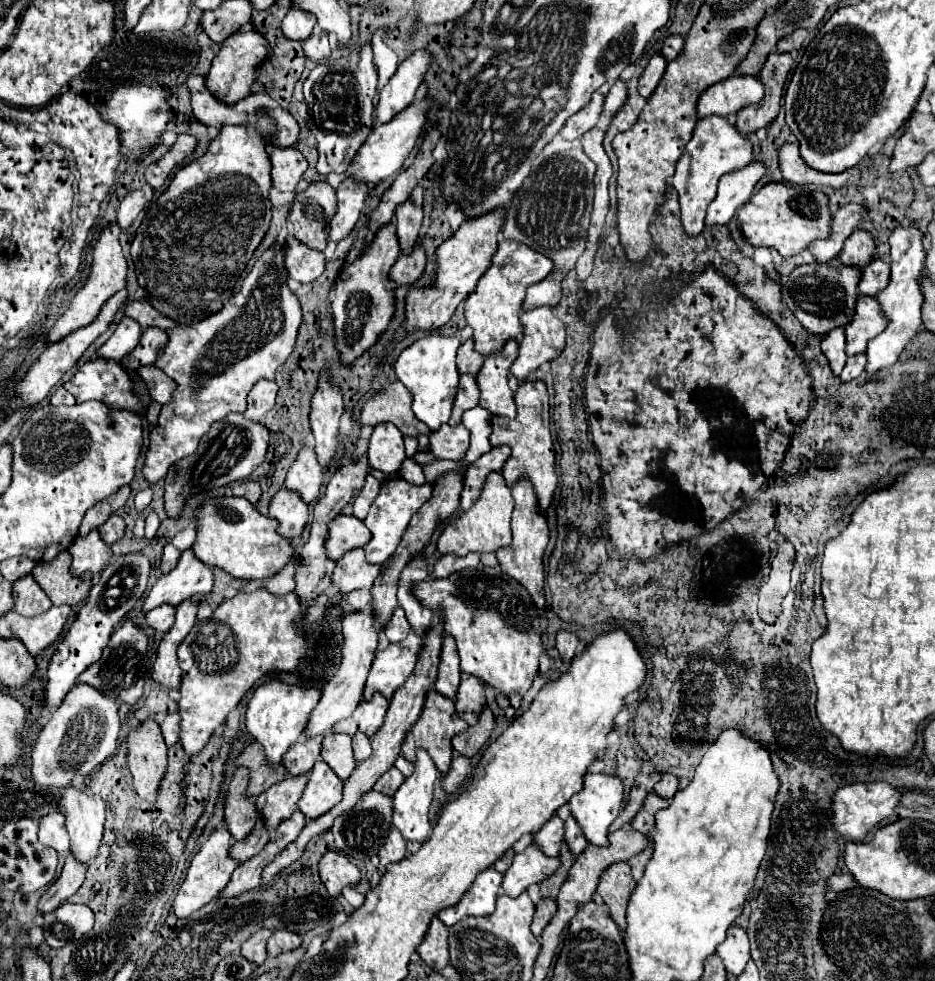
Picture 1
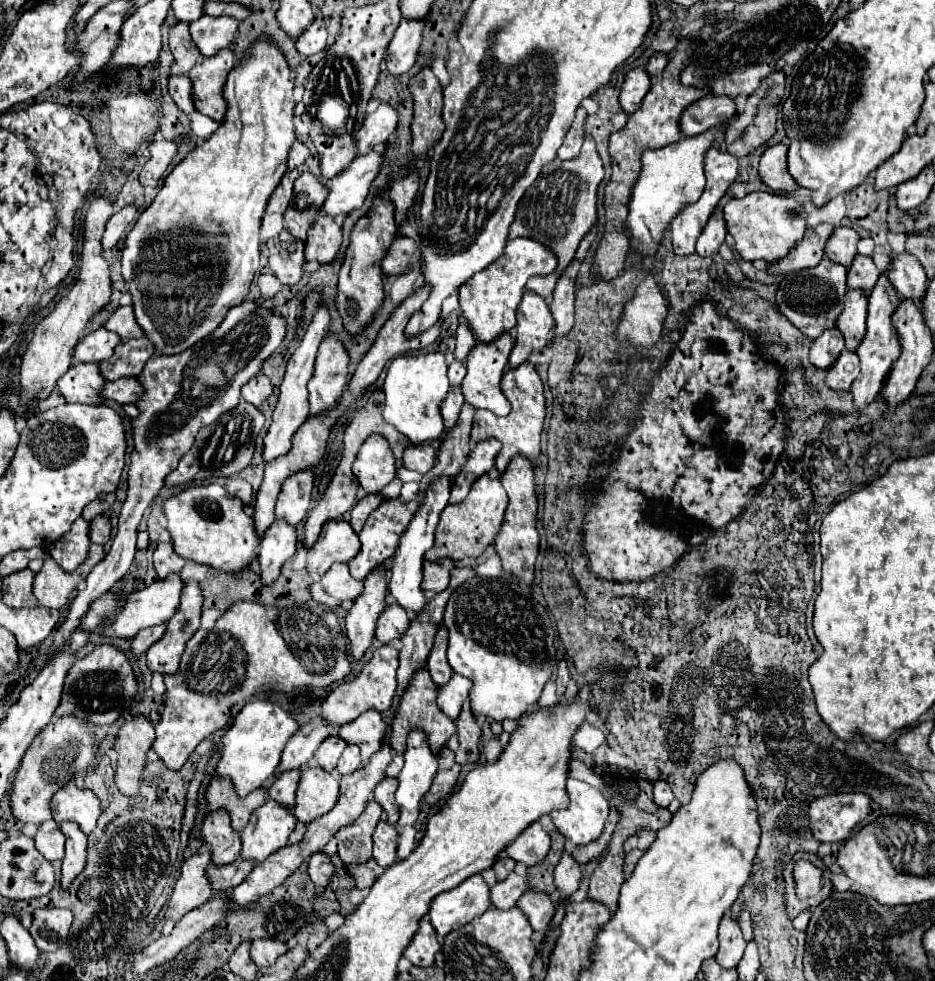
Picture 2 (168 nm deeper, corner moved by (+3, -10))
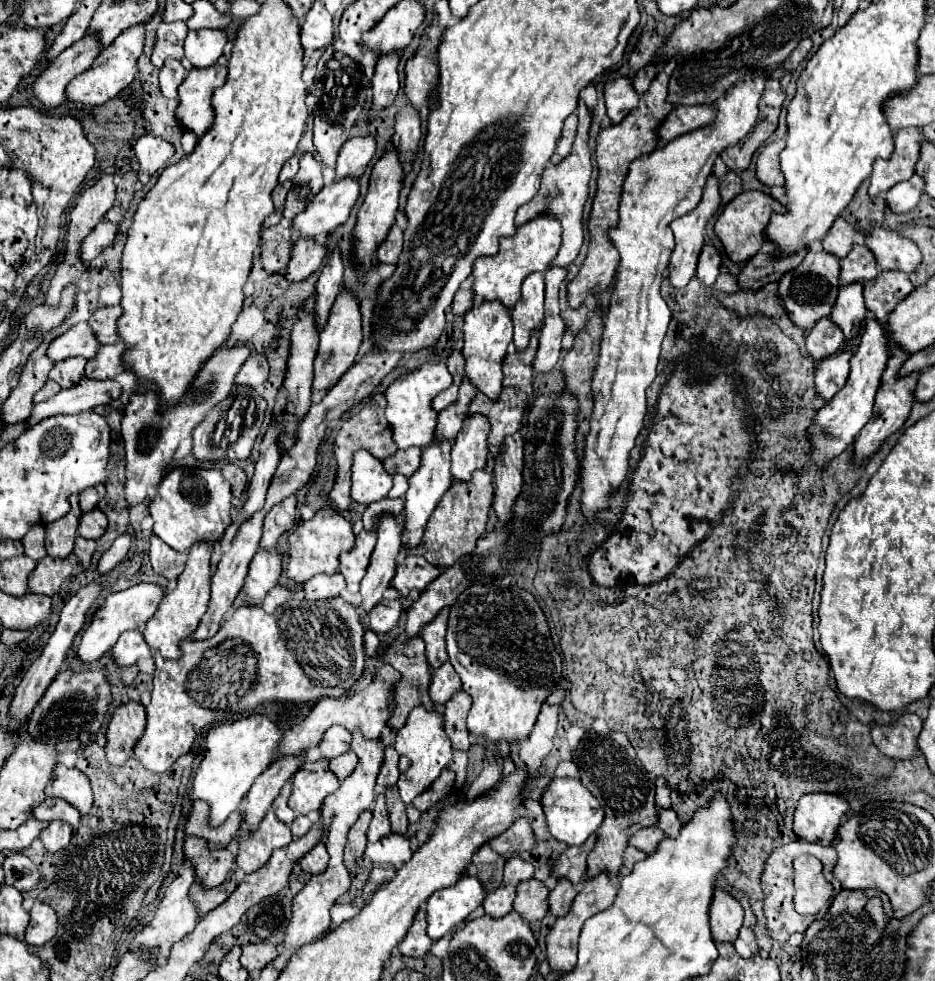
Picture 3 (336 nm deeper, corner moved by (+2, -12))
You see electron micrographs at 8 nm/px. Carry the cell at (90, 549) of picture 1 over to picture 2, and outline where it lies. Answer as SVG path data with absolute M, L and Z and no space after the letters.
M80 516L78 522L74 522L74 526L70 528L70 534L66 534L66 538L58 538L58 542L54 542L54 546L50 546L48 554L64 570L72 572L72 570L76 570L76 566L80 566L86 560L88 546L90 546L88 522Z

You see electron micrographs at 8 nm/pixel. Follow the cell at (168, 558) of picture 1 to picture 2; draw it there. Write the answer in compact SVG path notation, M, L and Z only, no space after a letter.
M158 542L154 550L154 568L160 578L166 578L168 574L180 572L184 568L184 558L178 558L178 554L174 554L172 544Z

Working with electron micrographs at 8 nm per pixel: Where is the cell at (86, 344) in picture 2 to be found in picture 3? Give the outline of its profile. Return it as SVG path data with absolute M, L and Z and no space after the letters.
M77 322L63 336L59 336L59 340L51 342L49 356L55 362L67 360L73 356L83 356L91 360L95 358L97 350L99 350L99 340L95 332L91 332L89 322Z

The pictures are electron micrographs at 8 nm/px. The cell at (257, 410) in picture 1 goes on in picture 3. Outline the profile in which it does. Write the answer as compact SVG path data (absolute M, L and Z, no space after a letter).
M253 354L247 364L243 364L243 370L239 370L235 382L245 384L251 388L261 388L267 382L269 376L269 364L263 354Z

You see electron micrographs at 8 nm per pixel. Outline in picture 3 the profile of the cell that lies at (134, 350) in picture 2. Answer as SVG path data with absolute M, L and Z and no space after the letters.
M111 344L111 346L99 346L99 356L95 360L89 360L85 366L85 376L91 376L93 380L111 380L117 374L127 370L127 364L123 362L123 354L127 352L127 344Z

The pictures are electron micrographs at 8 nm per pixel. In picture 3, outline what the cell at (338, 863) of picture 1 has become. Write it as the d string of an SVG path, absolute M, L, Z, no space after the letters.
M317 844L311 852L307 852L307 856L303 856L299 860L299 866L309 872L309 874L323 874L327 870L327 862L329 862L329 856L327 856L327 848L325 844Z

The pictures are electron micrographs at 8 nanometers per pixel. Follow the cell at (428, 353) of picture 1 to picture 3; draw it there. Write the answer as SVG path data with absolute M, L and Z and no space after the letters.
M425 362L421 368L401 374L385 392L387 398L387 408L385 408L385 418L391 424L393 430L393 440L401 450L407 450L411 446L425 448L431 444L435 436L435 424L437 424L437 412L431 406L431 400L451 388L453 376L447 370L447 364L441 362Z

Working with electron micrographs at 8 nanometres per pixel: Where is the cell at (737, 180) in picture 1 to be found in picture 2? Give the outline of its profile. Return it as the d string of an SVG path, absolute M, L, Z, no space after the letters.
M712 214L712 218L708 220L706 228L702 230L698 244L696 244L696 254L706 258L706 256L714 256L718 252L718 248L724 244L726 238L726 224L724 218L720 214Z

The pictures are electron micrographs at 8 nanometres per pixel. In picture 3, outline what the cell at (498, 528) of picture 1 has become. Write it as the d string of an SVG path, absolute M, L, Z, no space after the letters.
M485 470L475 472L473 480L469 482L453 480L453 486L447 490L443 500L439 502L439 508L435 508L431 520L427 522L423 548L415 548L415 554L423 556L433 566L447 568L461 556L473 552L475 542L485 534L489 510L493 506L493 494L493 480L491 474L487 474Z

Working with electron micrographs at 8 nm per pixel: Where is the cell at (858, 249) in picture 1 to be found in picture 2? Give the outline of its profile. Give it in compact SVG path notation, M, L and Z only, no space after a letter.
M836 228L834 234L826 242L826 256L834 262L840 262L844 266L850 266L850 262L856 256L856 244L860 236L852 228Z

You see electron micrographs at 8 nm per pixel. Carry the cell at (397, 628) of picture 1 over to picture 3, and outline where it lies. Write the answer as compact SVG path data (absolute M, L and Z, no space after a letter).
M381 600L381 604L369 612L369 628L377 634L385 634L397 626L401 612L403 608L399 600Z

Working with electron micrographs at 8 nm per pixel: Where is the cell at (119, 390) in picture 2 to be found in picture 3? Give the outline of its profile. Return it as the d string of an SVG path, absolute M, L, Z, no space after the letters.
M83 378L75 388L61 390L51 400L45 400L45 404L39 404L33 408L33 416L27 418L27 426L39 424L39 420L45 420L53 414L79 414L85 410L91 410L99 404L111 404L113 400L121 398L121 386L115 380L91 380Z

